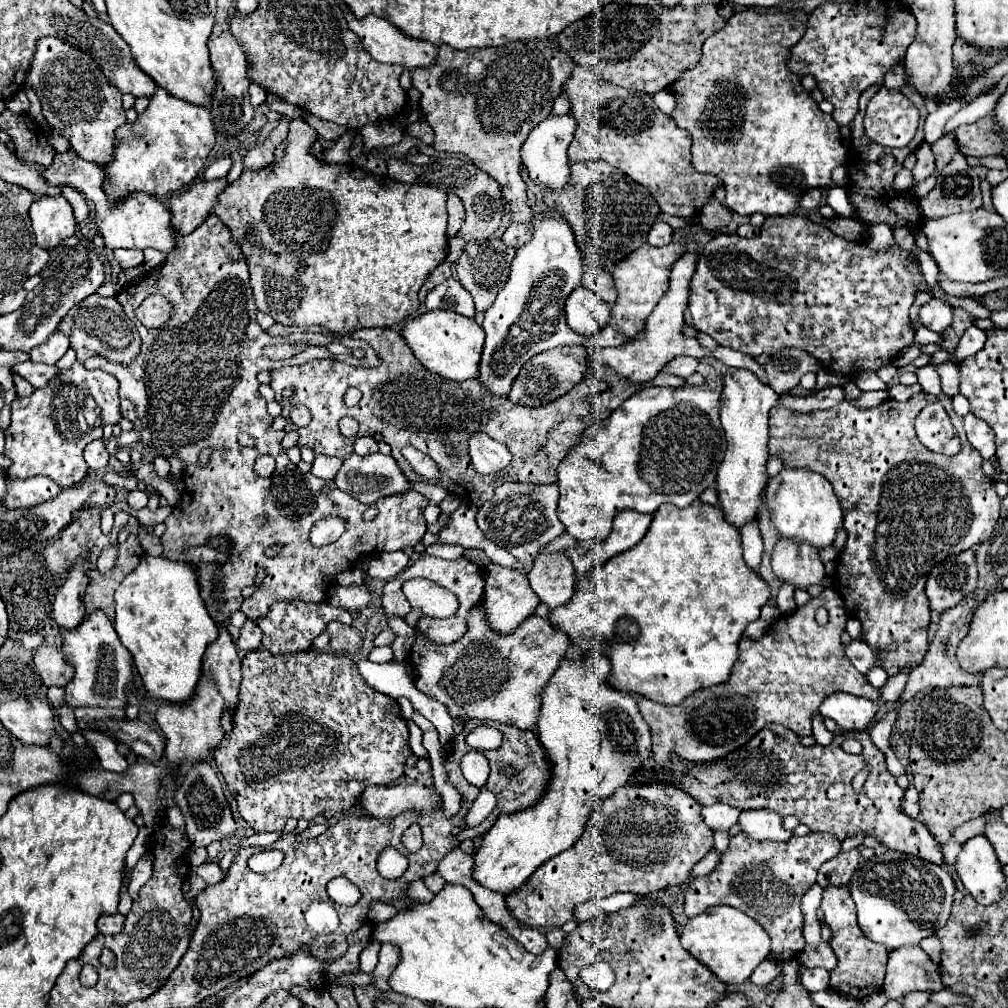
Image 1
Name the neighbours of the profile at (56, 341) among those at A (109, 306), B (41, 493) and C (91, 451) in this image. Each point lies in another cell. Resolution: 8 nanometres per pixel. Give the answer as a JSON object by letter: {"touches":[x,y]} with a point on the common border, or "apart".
{"A":{"touches":[67,336]},"B":"apart","C":"apart"}

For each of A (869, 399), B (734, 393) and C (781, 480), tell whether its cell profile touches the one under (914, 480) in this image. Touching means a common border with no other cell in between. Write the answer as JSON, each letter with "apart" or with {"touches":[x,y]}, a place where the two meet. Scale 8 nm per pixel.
{"A":{"touches":[868,407]},"B":{"touches":[768,429]},"C":{"touches":[827,481]}}

